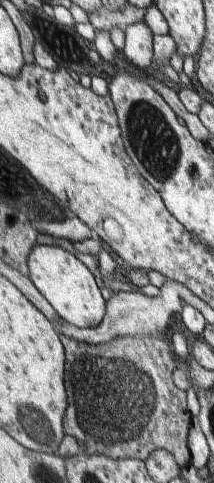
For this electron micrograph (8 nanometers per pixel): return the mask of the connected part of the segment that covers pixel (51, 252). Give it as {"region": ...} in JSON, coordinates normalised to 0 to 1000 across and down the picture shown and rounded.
{"region":[[[168,505],[136,526],[131,555],[140,580],[285,658],[383,681],[449,679],[481,667],[495,621],[430,563],[346,526],[280,509]]]}

